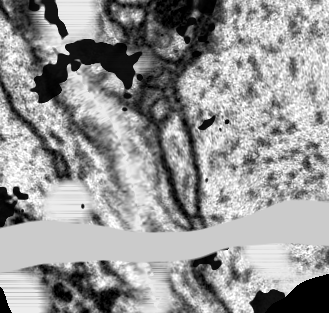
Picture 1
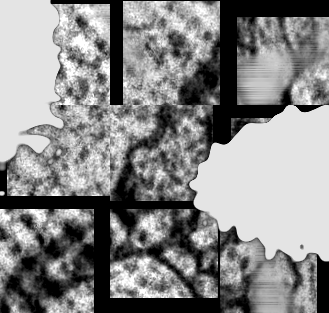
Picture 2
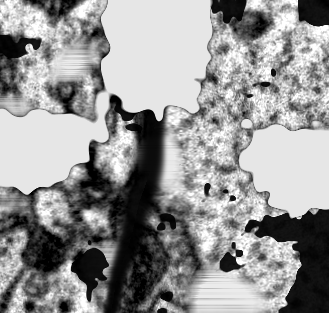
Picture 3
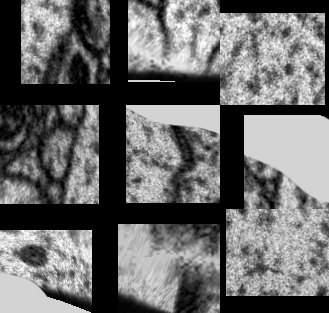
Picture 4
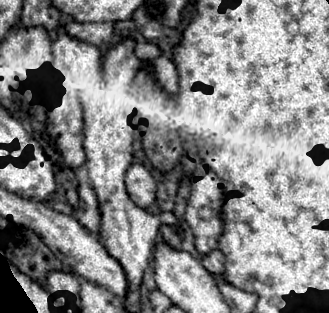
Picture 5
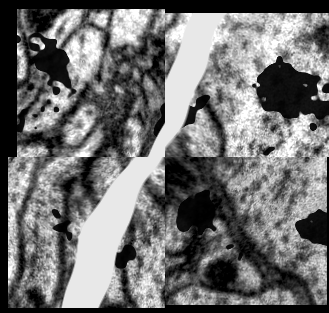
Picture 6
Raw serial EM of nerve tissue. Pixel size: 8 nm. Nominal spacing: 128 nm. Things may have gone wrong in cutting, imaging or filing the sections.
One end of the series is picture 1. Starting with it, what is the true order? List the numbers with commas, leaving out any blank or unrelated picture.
1, 6, 5, 2, 4, 3

